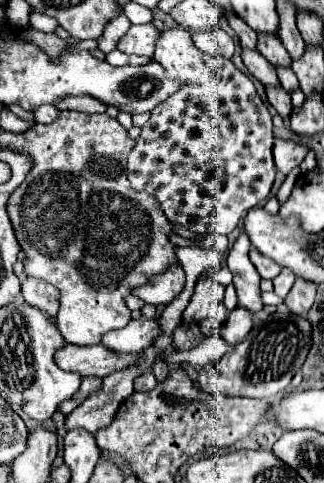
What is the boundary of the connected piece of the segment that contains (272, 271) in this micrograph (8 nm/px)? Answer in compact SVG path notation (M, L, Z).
M251 249L249 257L251 257L251 263L255 265L257 273L259 273L263 279L275 279L275 277L279 275L281 267L279 267L275 261L271 261L271 259L267 259L265 255L261 255L257 249Z

